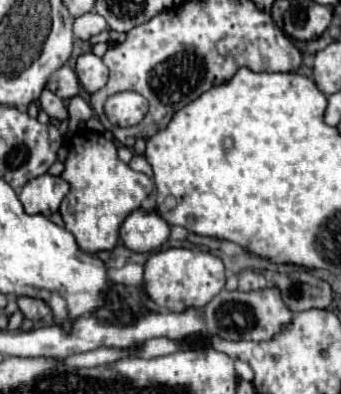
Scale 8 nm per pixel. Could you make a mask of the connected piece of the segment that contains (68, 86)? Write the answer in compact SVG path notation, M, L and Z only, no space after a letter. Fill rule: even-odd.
M65 64L65 66L61 66L61 68L51 76L47 88L53 90L59 98L69 100L69 98L73 98L73 96L79 94L81 84L79 84L79 78L75 76L75 70Z

